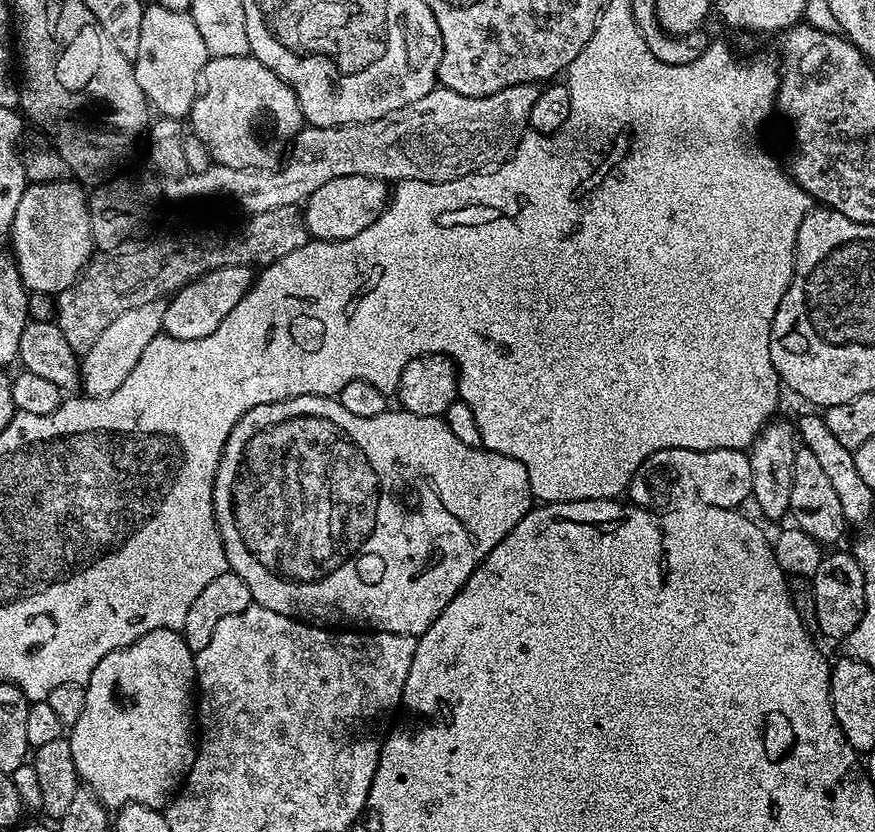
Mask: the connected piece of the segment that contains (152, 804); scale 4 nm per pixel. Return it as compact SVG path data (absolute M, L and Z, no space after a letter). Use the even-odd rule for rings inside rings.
M159 628L150 630L142 638L138 638L130 646L115 648L98 666L94 666L94 674L90 674L86 685L86 710L82 710L78 722L70 726L70 751L74 753L74 766L78 770L83 787L88 788L109 810L119 810L128 804L141 804L147 808L163 809L172 797L180 791L180 785L188 779L188 772L196 757L196 744L194 743L194 693L196 692L196 658L186 646L183 635L174 628Z

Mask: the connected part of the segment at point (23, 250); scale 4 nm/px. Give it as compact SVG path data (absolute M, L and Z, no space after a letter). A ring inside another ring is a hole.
M69 178L49 184L29 183L24 189L12 223L10 252L16 257L22 282L29 293L59 294L66 290L84 271L84 265L93 255L89 193L79 187L83 188L75 179Z

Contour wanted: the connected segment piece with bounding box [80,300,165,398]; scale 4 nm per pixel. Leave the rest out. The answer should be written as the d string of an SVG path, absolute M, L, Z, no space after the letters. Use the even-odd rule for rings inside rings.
M164 300L146 302L146 306L134 306L134 310L126 310L126 314L118 314L102 334L98 334L98 342L90 346L88 352L83 353L80 362L80 383L83 395L89 398L105 396L122 382L126 382L126 377L130 375L130 370L138 366L138 358L142 358L142 353L146 351L146 346L154 342L156 336L161 335L164 327Z

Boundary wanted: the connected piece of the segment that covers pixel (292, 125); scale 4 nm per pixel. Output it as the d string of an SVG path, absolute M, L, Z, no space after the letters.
M216 54L209 59L208 65L204 68L202 87L192 107L190 128L194 135L202 141L207 155L212 156L211 159L215 163L230 166L231 168L275 168L285 159L286 153L291 149L292 141L300 133L301 128L305 127L305 124L306 121L300 109L300 103L292 87L282 78L278 78L278 74L274 74L274 70L270 70L265 64L258 62L255 56L251 54Z

